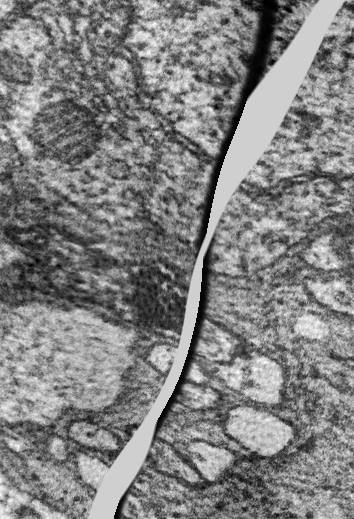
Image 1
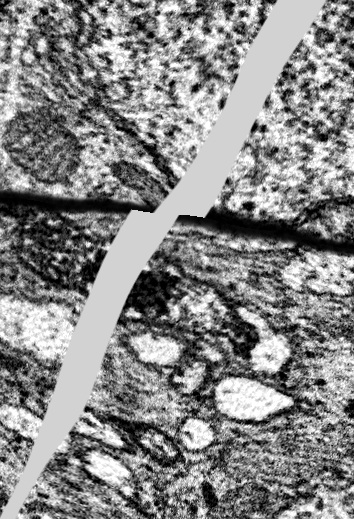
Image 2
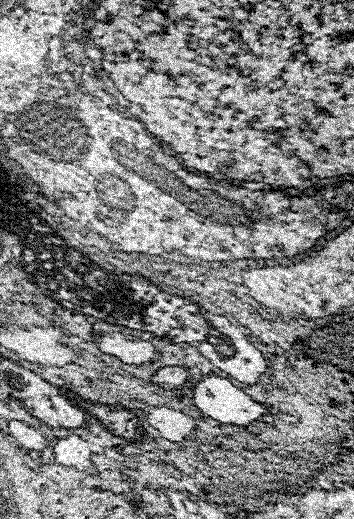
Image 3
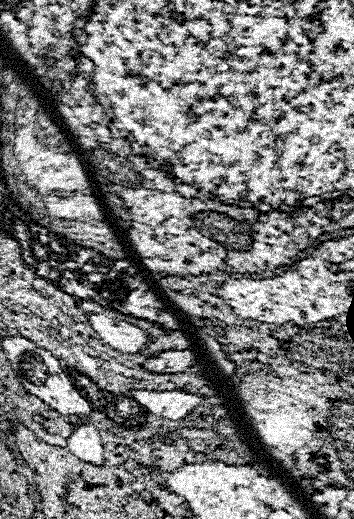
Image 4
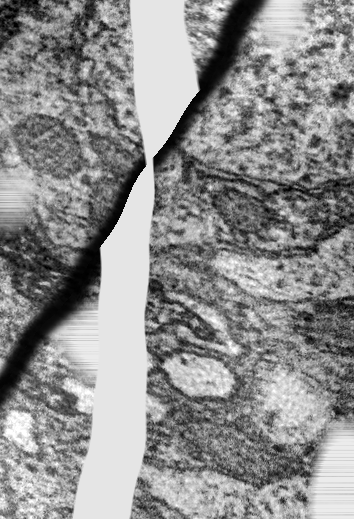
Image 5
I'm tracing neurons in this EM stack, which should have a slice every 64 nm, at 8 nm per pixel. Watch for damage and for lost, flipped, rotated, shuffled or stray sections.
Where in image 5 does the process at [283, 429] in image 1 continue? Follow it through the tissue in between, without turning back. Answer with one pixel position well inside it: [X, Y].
[198, 376]

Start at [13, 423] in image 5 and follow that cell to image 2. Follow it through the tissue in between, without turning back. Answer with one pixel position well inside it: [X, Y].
[108, 469]

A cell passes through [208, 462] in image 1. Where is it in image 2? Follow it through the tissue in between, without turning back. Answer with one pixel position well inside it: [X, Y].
[193, 434]

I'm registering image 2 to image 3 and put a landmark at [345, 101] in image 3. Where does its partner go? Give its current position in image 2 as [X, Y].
[348, 127]

